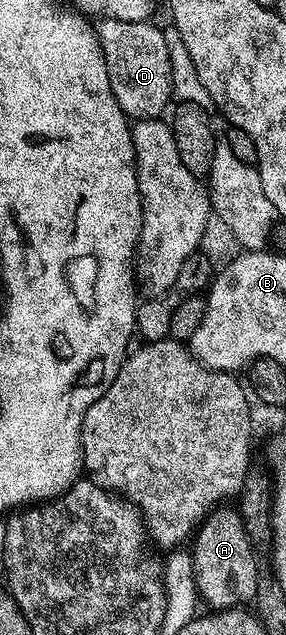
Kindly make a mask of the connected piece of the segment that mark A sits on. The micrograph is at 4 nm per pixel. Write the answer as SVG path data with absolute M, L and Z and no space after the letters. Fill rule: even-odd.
M218 506L207 512L193 537L192 555L198 577L198 595L205 603L207 600L214 610L242 606L253 601L260 579L260 561L254 555L250 535L246 533L239 509L226 507L230 506Z

